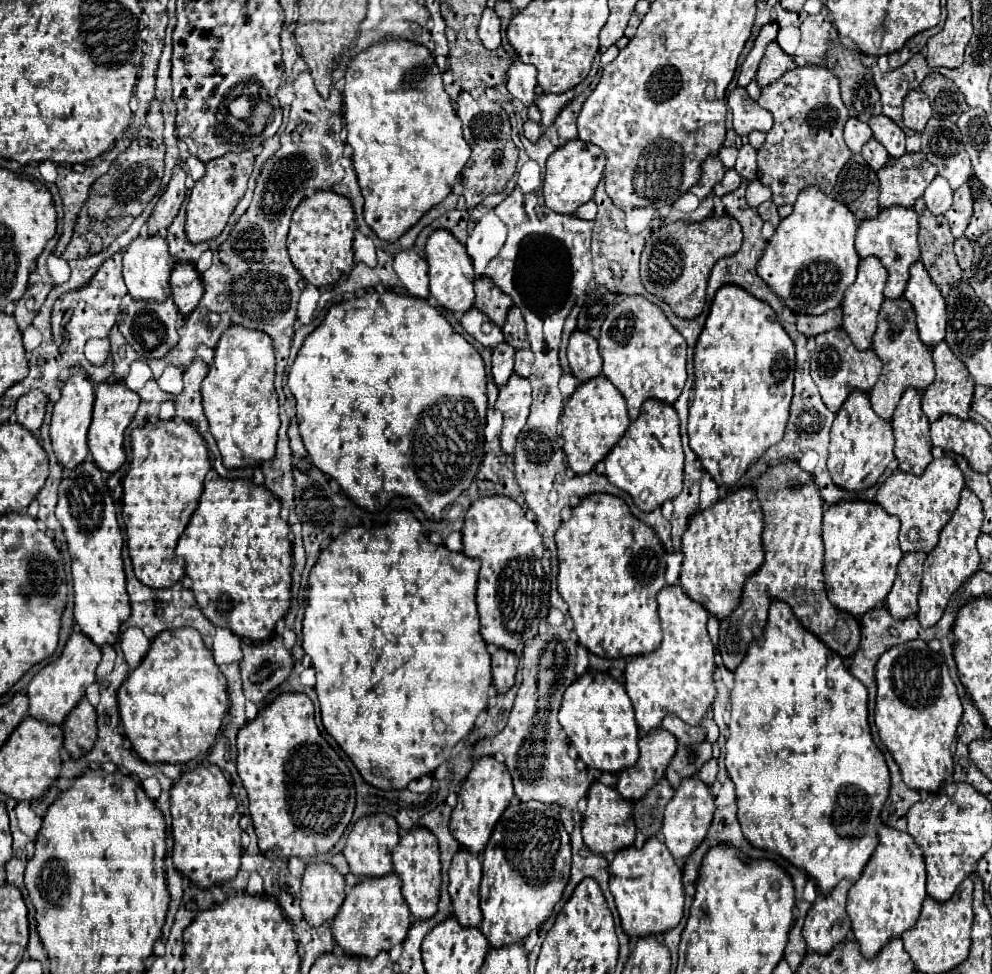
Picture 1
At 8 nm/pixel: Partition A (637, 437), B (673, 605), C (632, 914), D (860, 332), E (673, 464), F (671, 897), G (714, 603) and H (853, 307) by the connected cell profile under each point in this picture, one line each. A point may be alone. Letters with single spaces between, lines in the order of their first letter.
A E
B
C F
D H
G

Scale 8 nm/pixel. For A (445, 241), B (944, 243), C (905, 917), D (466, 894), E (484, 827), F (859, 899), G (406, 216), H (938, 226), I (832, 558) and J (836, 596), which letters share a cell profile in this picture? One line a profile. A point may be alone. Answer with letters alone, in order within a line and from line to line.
A
B H
C F
D
E
G
I J

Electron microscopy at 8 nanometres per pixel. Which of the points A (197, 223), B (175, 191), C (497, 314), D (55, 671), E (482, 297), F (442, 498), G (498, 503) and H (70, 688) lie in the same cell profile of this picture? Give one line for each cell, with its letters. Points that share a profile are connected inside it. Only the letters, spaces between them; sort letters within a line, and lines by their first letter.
A
B
C E
D H
F
G

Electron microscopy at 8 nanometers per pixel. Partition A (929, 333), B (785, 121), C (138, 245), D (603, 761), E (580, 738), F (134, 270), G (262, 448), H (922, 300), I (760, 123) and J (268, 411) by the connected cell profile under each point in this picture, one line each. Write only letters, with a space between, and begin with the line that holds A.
A H
B
C F
D E
G J
I

